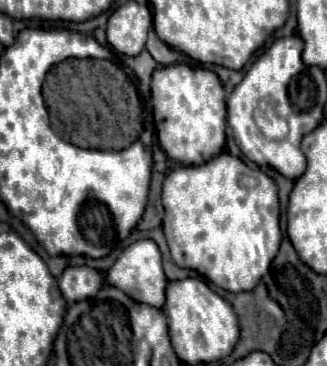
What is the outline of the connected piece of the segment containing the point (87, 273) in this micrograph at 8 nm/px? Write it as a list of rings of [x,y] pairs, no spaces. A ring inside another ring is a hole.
[[[88,265],[66,267],[58,277],[58,287],[68,303],[84,301],[88,297],[96,297],[102,287],[102,275]]]

